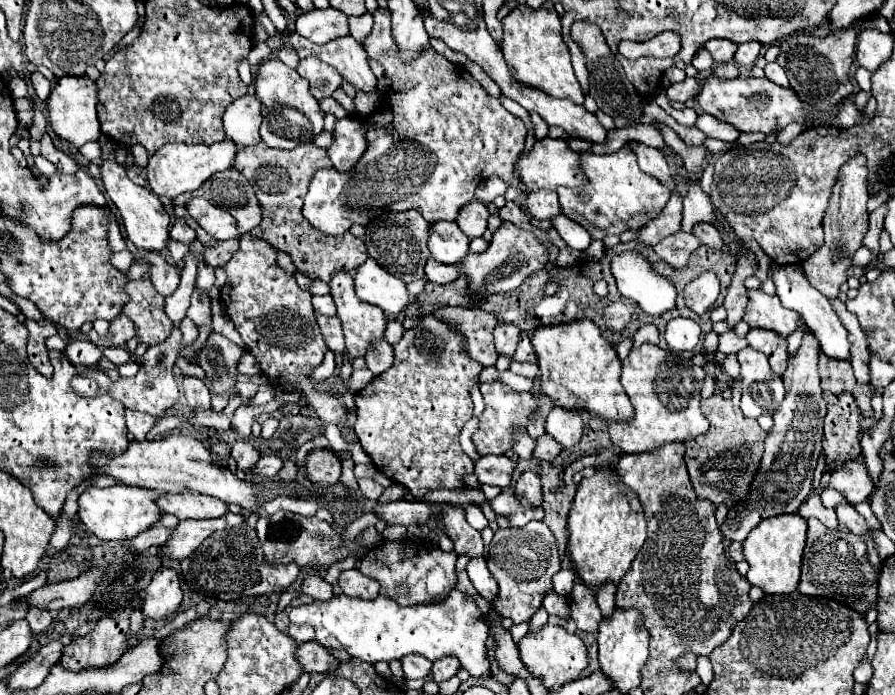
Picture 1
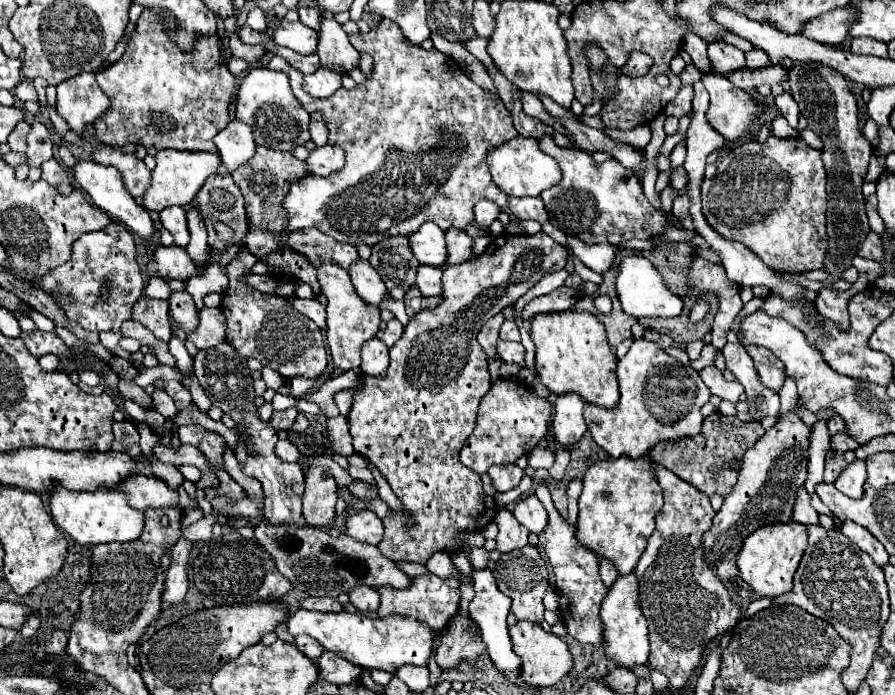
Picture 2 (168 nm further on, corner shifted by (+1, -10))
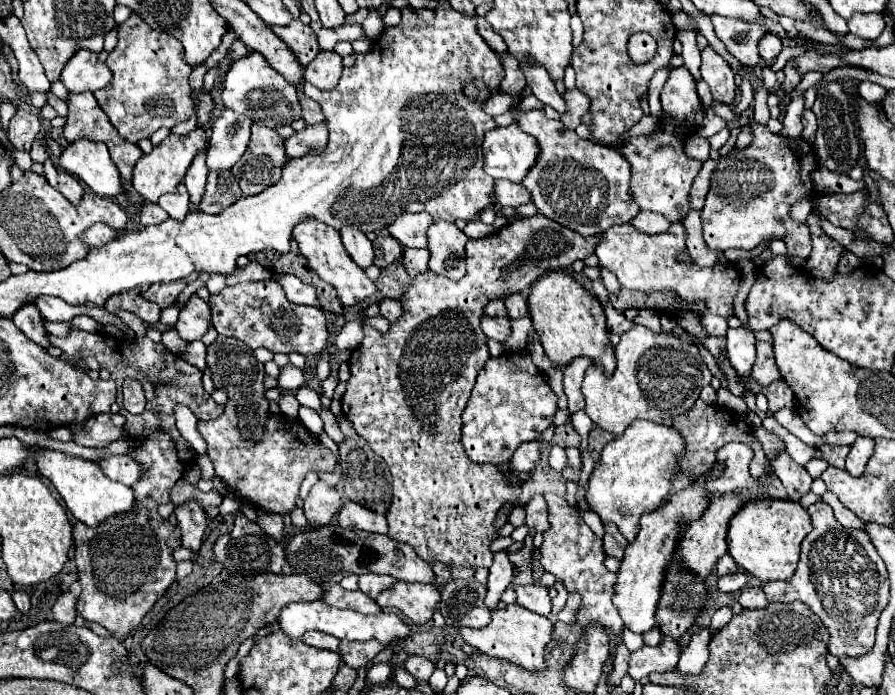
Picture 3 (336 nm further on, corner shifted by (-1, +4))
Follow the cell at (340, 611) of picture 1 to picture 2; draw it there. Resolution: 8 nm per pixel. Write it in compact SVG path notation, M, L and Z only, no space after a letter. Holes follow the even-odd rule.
M297 609L287 619L289 633L297 635L311 635L317 639L327 651L341 655L343 659L361 665L363 669L383 669L395 673L403 665L427 665L433 649L435 649L435 631L429 631L425 623L417 623L415 619L389 615L389 617L367 617L359 613L319 613Z

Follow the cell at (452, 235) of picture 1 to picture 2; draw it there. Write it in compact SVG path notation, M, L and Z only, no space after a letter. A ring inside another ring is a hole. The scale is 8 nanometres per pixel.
M431 221L409 233L409 247L421 265L441 267L445 263L445 233Z

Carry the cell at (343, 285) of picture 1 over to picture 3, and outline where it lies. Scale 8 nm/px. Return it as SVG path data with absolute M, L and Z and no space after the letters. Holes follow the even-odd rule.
M305 219L301 221L295 229L293 229L293 237L299 243L299 251L301 255L309 261L309 265L313 267L313 271L327 283L331 283L337 291L337 297L341 301L343 307L353 307L357 303L361 303L363 299L371 297L377 287L373 281L369 281L369 277L365 275L365 271L361 271L359 267L355 267L355 263L351 261L351 257L347 257L347 251L343 249L343 241L339 231L335 231L333 227L317 221L317 219Z

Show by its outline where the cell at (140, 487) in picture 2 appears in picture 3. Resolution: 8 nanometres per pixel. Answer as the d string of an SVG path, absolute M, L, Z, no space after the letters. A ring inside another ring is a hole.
M121 455L121 457L107 457L99 461L103 473L107 473L109 479L119 481L127 487L133 487L135 481L139 481L139 477L143 475L143 465L139 465L139 461L135 461L129 455Z

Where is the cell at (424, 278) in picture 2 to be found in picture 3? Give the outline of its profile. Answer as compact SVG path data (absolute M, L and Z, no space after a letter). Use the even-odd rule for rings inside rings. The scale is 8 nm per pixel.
M405 249L403 251L403 265L411 277L427 273L429 271L427 261L429 261L427 249Z

